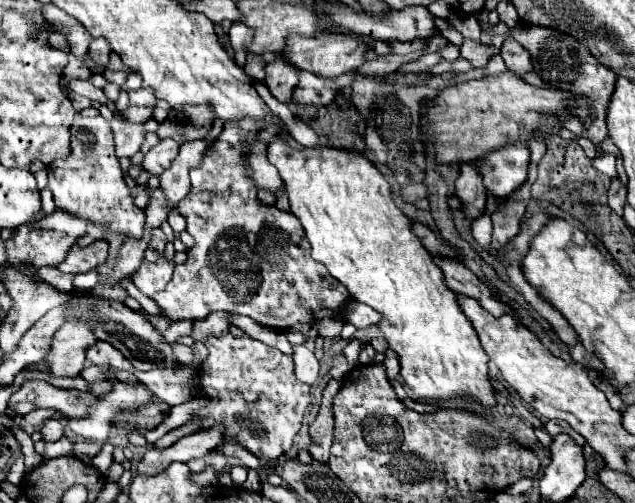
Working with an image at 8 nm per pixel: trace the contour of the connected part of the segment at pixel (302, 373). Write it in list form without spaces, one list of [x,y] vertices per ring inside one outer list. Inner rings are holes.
[[[305,344],[293,346],[293,360],[295,360],[295,374],[301,382],[313,384],[319,374],[319,360],[311,350],[305,348]]]

